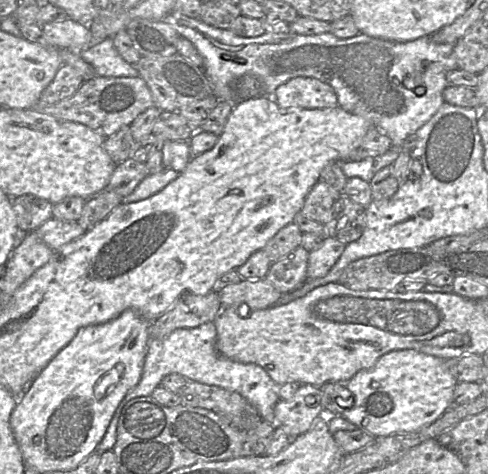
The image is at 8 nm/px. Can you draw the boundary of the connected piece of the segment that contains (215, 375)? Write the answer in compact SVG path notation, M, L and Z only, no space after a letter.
M207 322L193 328L176 329L164 338L150 339L141 379L117 407L109 427L98 445L98 450L100 452L111 451L114 448L119 417L124 406L137 397L151 396L153 391L161 385L163 378L172 373L180 374L192 381L239 393L258 410L264 421L276 426L274 408L280 400L278 393L280 386L261 366L237 362L222 356L216 348L216 340L217 330L213 322Z

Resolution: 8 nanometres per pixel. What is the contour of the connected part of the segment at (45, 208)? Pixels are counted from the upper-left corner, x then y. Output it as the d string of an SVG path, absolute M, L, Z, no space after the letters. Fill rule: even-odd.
M33 195L12 198L17 225L22 232L33 232L43 223L53 218L53 204Z

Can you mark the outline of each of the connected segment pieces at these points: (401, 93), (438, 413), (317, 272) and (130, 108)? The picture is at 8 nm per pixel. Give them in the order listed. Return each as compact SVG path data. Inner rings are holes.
M174 10L162 21L170 25L179 36L188 39L200 53L204 61L203 70L218 101L235 104L235 83L246 75L255 76L261 81L264 96L272 96L279 85L294 77L311 77L329 84L337 95L339 107L365 118L392 141L392 147L382 155L340 164L347 178L358 177L368 183L379 170L394 163L406 137L414 134L438 111L445 102L443 91L450 85L446 74L458 68L453 54L454 44L437 43L430 36L412 41L390 41L364 33L342 39L330 32L319 35L265 32L258 37L241 37L229 29L210 26L200 19L190 18Z
M411 349L391 351L382 355L373 367L357 372L346 382L346 387L353 394L354 405L351 409L345 409L340 417L375 438L415 432L435 422L453 405L456 384L457 381L446 368L445 360Z
M326 236L322 246L309 252L307 280L325 277L342 255L346 244Z
M96 76L83 82L77 92L71 97L54 104L38 101L32 108L38 112L52 115L60 120L83 124L107 138L123 126L129 126L138 115L153 106L155 106L155 103L151 91L140 76Z

